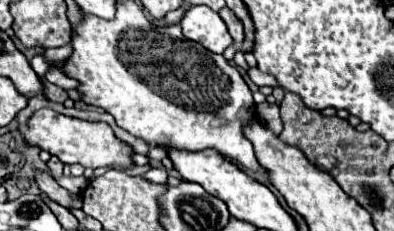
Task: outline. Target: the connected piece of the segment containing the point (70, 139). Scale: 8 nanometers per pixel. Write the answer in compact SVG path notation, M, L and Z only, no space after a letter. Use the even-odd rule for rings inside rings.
M42 108L30 120L28 128L22 132L28 144L34 144L50 154L58 156L64 164L82 164L84 168L134 168L134 148L114 136L114 130L106 122L88 122L72 116L58 114L54 110Z

